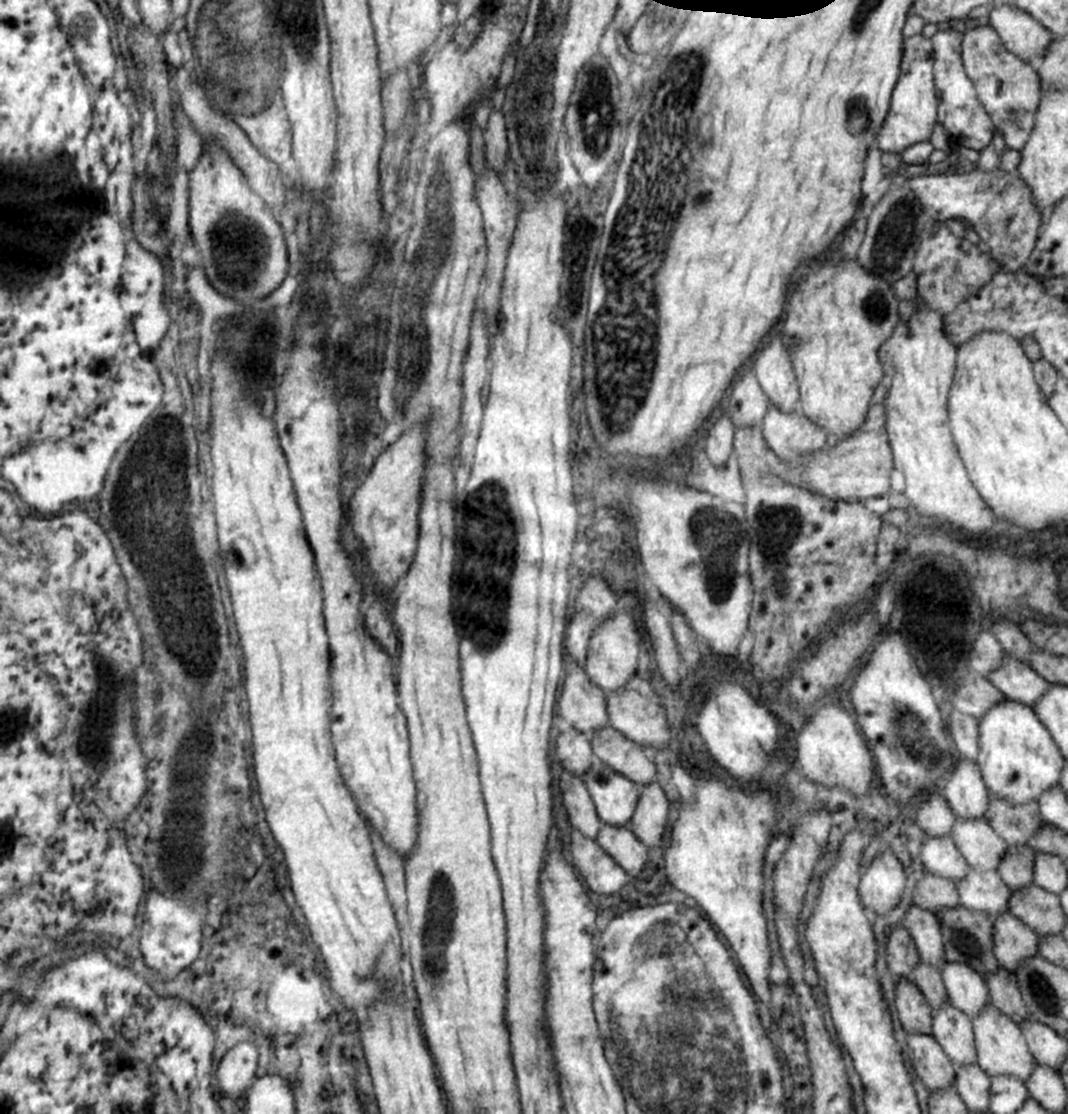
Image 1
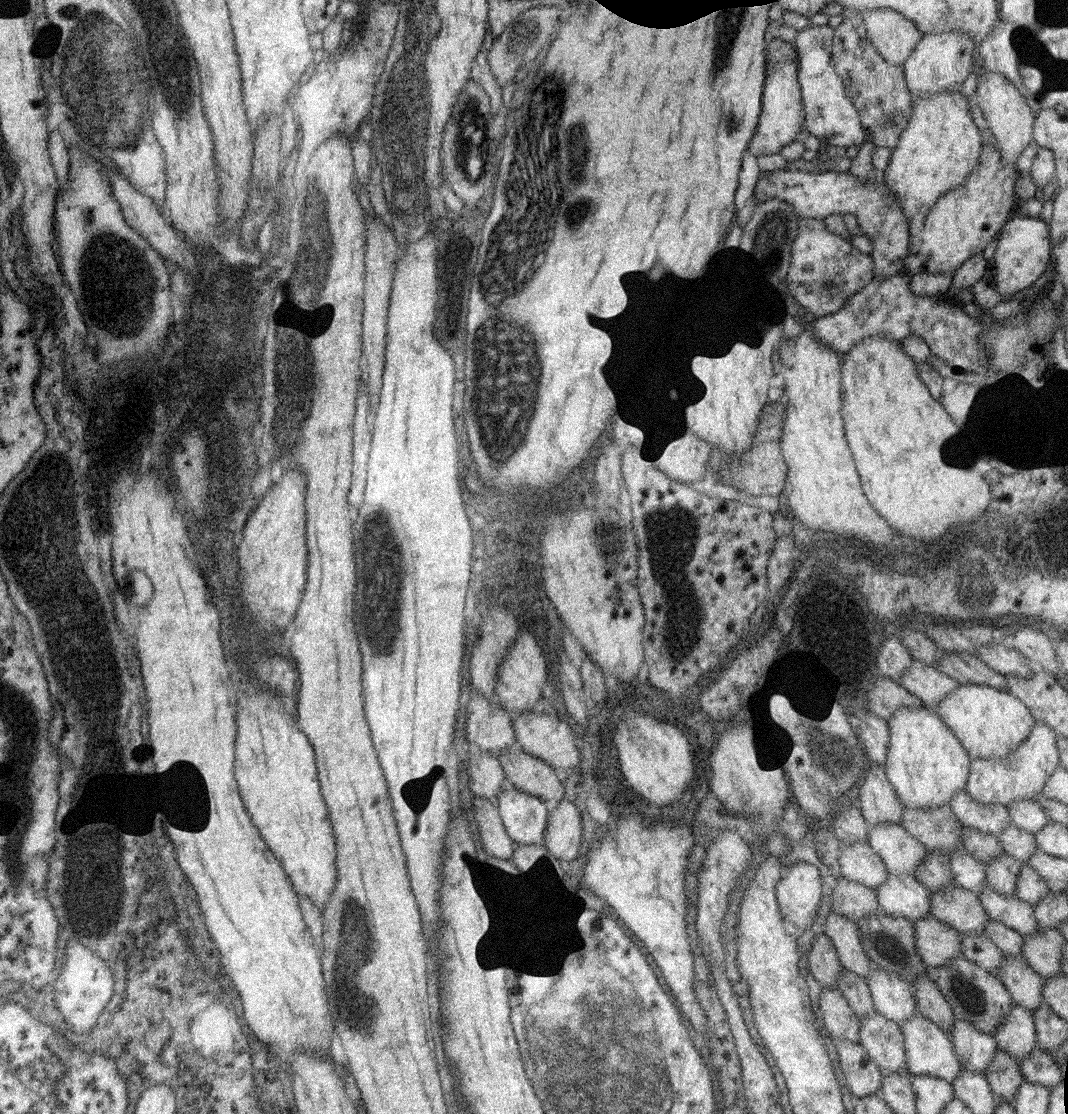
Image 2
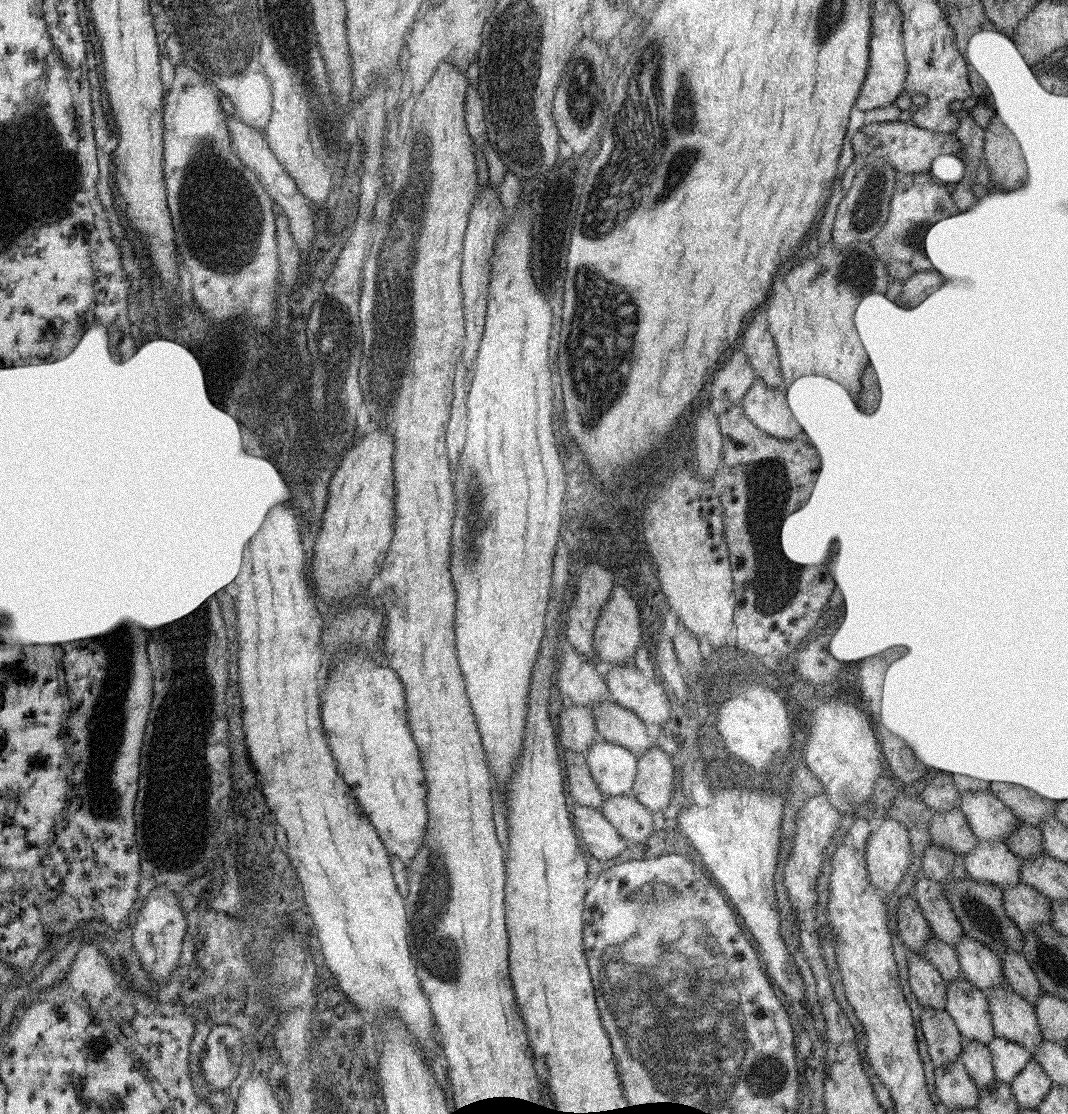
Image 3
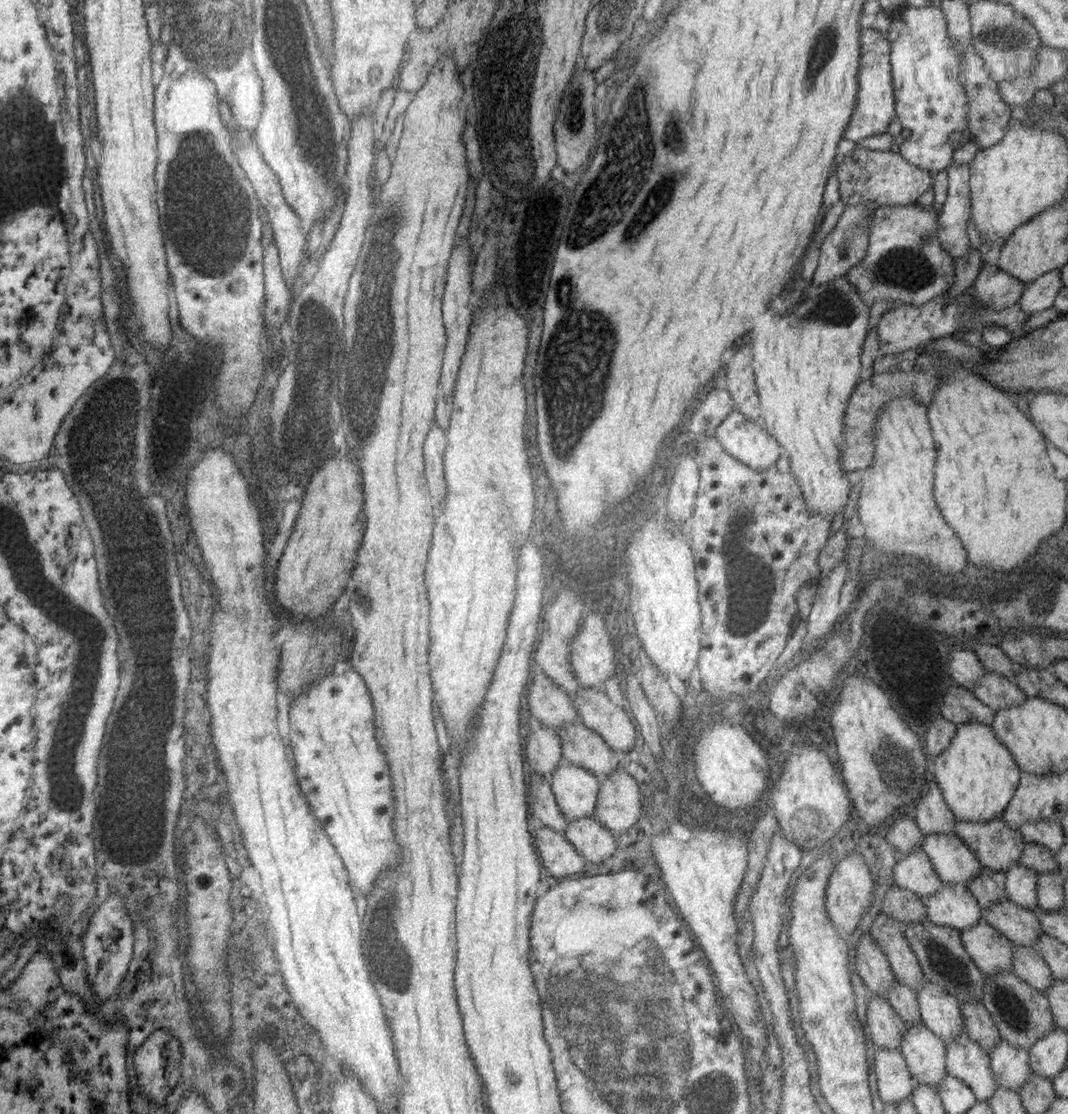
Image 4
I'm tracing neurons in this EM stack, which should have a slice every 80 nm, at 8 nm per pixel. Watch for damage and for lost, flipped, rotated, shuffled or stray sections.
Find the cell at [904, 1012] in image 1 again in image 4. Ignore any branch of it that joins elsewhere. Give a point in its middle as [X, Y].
[886, 1027]

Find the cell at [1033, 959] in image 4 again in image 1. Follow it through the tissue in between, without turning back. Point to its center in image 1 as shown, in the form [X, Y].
[1053, 948]

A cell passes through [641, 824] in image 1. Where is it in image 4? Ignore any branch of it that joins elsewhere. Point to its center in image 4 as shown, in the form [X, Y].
[620, 805]

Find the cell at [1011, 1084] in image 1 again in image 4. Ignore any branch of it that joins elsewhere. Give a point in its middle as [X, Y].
[957, 1099]

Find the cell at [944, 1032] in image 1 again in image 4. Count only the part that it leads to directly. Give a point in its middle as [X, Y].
[925, 1057]

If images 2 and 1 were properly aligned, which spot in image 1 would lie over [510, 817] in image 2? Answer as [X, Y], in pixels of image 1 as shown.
[603, 802]

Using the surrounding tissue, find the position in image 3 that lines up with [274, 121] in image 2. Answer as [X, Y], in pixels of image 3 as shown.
[383, 57]

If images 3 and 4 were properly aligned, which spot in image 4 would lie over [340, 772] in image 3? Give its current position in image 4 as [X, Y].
[300, 774]

